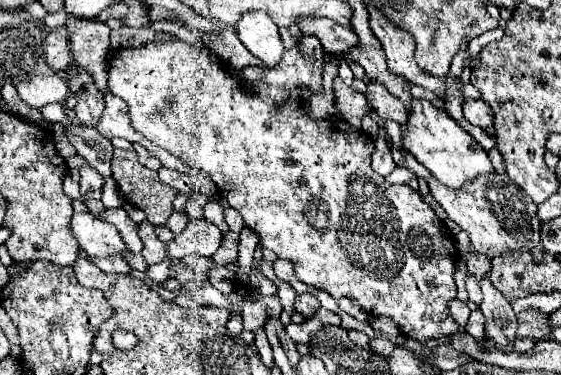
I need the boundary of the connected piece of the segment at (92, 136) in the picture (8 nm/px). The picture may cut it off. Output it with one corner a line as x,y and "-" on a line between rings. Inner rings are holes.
72,124
72,126
66,126
66,138
68,138
68,142
76,148
76,152
78,152
80,156
84,156
86,162
88,162
102,178
112,176
110,158
112,158
114,146
112,146
112,142
106,140
96,128

